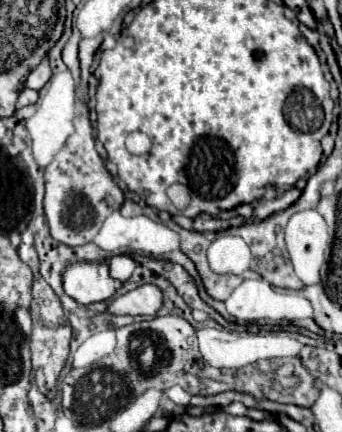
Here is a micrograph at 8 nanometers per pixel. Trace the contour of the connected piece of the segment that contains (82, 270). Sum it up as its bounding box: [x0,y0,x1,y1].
[64,262,114,304]

